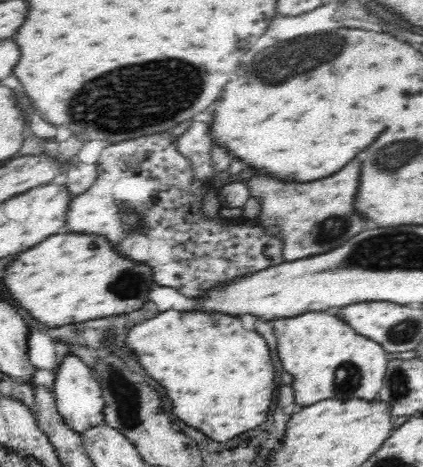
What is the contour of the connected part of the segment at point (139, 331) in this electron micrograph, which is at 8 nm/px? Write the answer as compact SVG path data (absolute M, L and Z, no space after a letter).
M165 310L152 318L142 319L130 330L124 344L140 356L148 374L168 388L174 412L180 419L214 440L228 440L262 424L278 400L280 382L270 344L257 328L246 330L240 315L221 310Z

